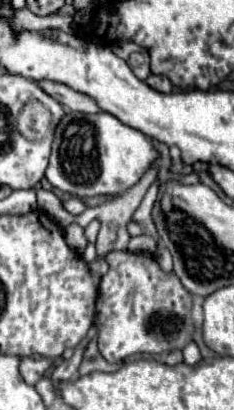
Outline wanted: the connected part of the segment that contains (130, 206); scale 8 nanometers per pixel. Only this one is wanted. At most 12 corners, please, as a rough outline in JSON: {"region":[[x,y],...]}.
{"region":[[151,164],[137,184],[113,200],[87,208],[101,230],[97,254],[127,248],[127,222],[155,182]]}

